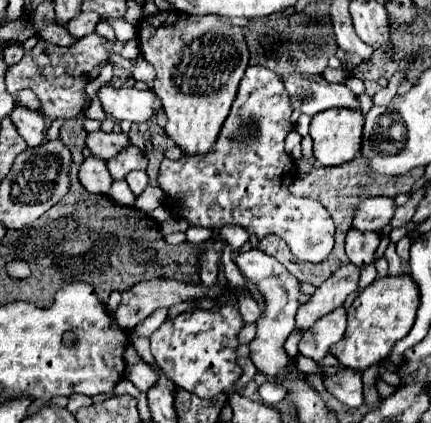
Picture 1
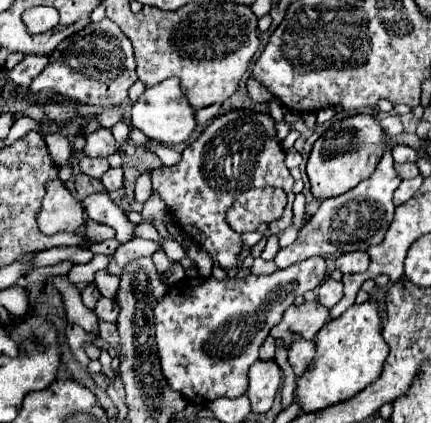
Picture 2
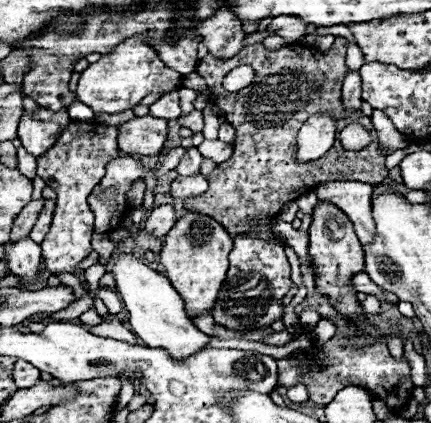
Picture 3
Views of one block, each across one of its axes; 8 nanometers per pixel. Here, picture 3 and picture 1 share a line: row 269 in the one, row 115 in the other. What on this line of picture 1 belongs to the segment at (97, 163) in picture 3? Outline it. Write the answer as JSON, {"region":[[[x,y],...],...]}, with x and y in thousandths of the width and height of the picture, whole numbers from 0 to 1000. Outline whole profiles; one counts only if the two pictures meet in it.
{"region":[[[227,76],[195,85],[162,113],[144,113],[144,109],[116,104],[107,95],[93,95],[74,118],[56,123],[56,132],[42,151],[19,156],[14,208],[28,227],[51,208],[74,208],[84,217],[84,227],[93,232],[93,246],[97,246],[93,260],[102,265],[102,274],[111,274],[116,284],[135,284],[135,279],[162,284],[162,279],[181,274],[200,246],[190,213],[195,213],[195,189],[200,189],[204,170],[223,151],[251,147],[255,123],[283,123],[283,113],[288,113],[288,104],[278,95],[246,99]]]}

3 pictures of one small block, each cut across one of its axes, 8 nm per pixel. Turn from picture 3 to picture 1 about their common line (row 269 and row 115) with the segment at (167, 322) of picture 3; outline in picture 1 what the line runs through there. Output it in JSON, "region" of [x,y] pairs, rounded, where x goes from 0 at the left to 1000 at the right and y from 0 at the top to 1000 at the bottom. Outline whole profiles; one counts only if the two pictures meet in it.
{"region":[[[255,194],[232,203],[227,232],[251,274],[297,288],[339,288],[362,260],[357,217],[329,217],[302,203],[269,208]]]}

